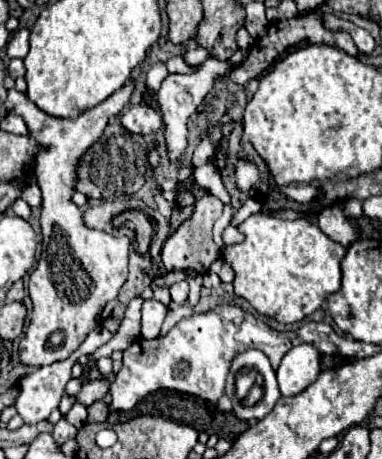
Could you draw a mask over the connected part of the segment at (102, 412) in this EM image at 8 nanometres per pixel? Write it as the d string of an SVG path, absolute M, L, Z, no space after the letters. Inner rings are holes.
M94 402L92 406L88 406L88 422L106 422L110 414L110 408L106 402Z

